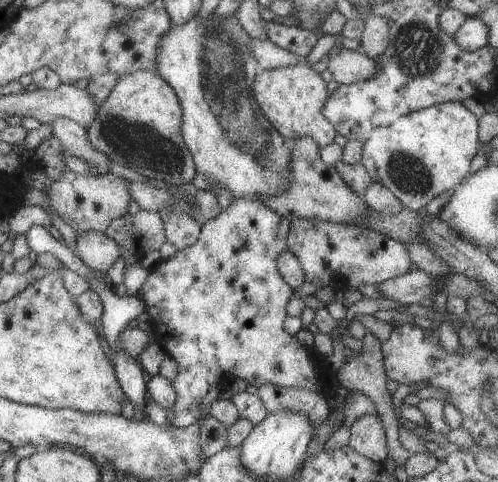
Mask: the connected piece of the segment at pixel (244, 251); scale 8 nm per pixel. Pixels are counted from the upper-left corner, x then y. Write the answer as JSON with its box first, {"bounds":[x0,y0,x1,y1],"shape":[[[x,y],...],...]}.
{"bounds":[138,198,326,427],"shape":[[[242,198],[236,200],[222,210],[221,214],[213,220],[207,221],[201,226],[201,232],[198,241],[189,248],[178,251],[176,256],[164,260],[160,266],[156,266],[154,270],[149,270],[149,276],[142,288],[138,291],[138,296],[145,303],[146,312],[150,317],[152,332],[157,338],[159,344],[168,352],[169,357],[176,360],[178,363],[178,376],[173,384],[173,388],[177,393],[176,409],[167,411],[167,419],[174,427],[188,427],[193,424],[197,418],[198,408],[208,392],[216,383],[222,383],[221,380],[228,378],[238,378],[238,380],[245,380],[250,385],[257,389],[266,384],[275,385],[277,388],[290,389],[305,389],[312,393],[320,392],[321,382],[325,379],[326,369],[325,365],[318,362],[312,354],[310,348],[304,346],[295,335],[290,335],[283,326],[284,320],[287,318],[287,306],[292,298],[296,295],[295,291],[284,281],[282,274],[279,272],[277,266],[277,259],[288,250],[288,236],[291,222],[282,218],[280,214],[268,209],[268,206],[256,199]]]}

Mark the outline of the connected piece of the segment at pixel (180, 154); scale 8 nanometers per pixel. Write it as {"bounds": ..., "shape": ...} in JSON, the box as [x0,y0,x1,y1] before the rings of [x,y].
{"bounds":[86,70,197,187],"shape":[[[156,70],[122,75],[110,95],[100,104],[94,122],[86,128],[91,148],[138,174],[178,187],[193,183],[197,169],[181,136],[183,109],[176,92]]]}

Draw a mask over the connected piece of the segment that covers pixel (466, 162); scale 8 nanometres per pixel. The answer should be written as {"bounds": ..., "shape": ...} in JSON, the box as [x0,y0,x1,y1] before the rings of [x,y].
{"bounds":[361,101,482,211],"shape":[[[460,101],[435,103],[429,108],[413,111],[398,118],[390,126],[372,130],[371,138],[364,142],[361,164],[374,183],[388,188],[396,199],[410,211],[424,211],[425,207],[448,188],[456,189],[468,176],[470,164],[482,144],[479,140],[479,119]]]}

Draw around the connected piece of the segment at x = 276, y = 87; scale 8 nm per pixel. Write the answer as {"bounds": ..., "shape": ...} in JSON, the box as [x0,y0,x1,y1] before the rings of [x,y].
{"bounds":[253,63,336,149],"shape":[[[300,63],[259,73],[253,85],[253,92],[268,121],[272,122],[288,143],[303,137],[312,138],[320,149],[334,143],[336,130],[323,114],[330,94],[324,78],[314,68]]]}

